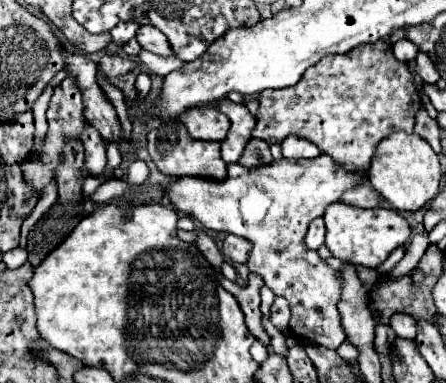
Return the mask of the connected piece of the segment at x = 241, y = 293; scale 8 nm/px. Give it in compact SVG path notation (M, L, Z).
M217 273L218 282L238 300L244 316L246 316L246 324L252 330L252 334L264 344L270 344L270 336L266 334L266 330L262 328L262 312L260 312L260 288L264 286L264 282L258 278L258 274L250 274L248 276L248 284L246 286L238 286L234 282L227 280L221 273Z

